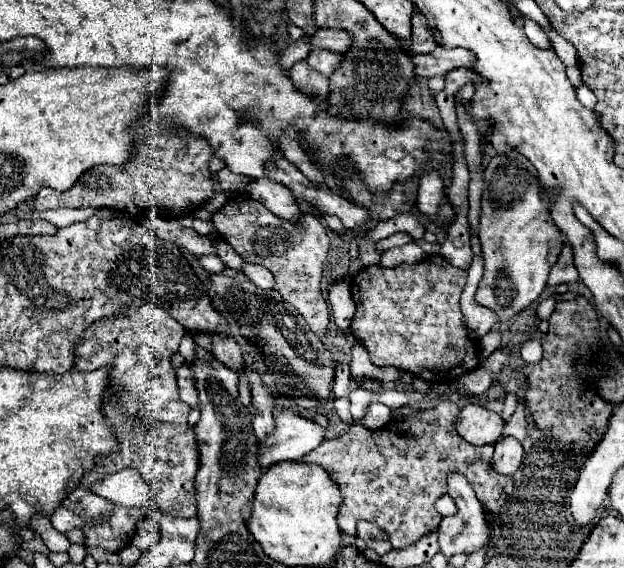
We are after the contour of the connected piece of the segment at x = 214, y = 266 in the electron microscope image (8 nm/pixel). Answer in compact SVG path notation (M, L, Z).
M200 256L198 262L200 262L200 266L202 266L206 272L220 274L220 272L224 270L224 262L222 262L218 256Z

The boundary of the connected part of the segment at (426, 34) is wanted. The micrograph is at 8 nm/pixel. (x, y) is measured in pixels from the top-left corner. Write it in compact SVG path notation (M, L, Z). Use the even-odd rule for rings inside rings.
M414 12L414 16L412 16L412 36L408 42L410 42L410 48L414 54L426 54L438 46L420 12Z

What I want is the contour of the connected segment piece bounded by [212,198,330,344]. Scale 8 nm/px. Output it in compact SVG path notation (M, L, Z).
M242 198L228 200L216 214L212 214L212 222L218 234L242 256L244 262L260 264L274 274L274 290L298 310L318 340L328 344L326 330L330 322L330 310L320 292L320 278L324 272L330 236L326 234L326 228L318 216L304 214L304 220L294 224L274 216L258 200Z

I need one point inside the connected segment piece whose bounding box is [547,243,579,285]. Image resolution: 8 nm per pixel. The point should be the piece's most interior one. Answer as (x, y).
(564, 271)

